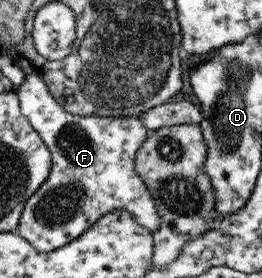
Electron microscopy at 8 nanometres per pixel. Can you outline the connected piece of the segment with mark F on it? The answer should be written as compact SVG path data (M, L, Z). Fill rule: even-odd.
M35 74L25 76L17 94L20 112L39 134L51 156L51 173L48 180L25 202L16 229L19 235L28 240L38 252L49 253L69 245L69 242L79 238L91 225L113 210L127 210L129 214L133 214L137 224L145 226L151 233L159 230L161 217L155 208L151 193L135 171L137 150L141 149L149 134L140 117L100 118L71 115L53 98L45 81Z

